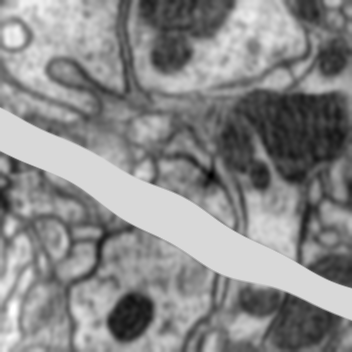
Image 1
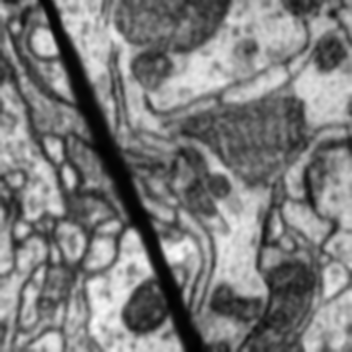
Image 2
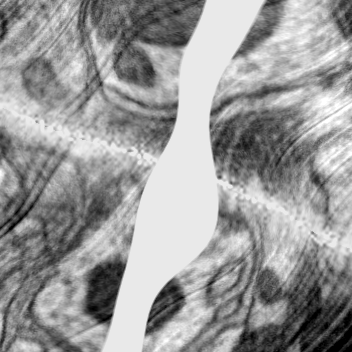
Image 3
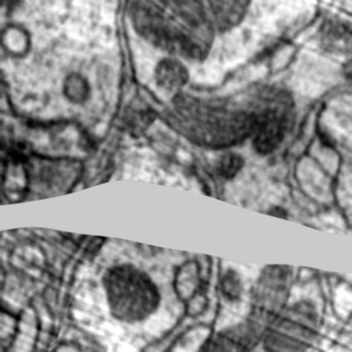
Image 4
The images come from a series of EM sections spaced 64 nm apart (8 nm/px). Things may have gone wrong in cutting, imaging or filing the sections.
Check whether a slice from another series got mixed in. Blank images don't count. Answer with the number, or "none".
none

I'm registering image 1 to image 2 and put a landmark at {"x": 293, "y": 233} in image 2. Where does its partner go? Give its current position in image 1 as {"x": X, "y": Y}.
{"x": 332, "y": 232}

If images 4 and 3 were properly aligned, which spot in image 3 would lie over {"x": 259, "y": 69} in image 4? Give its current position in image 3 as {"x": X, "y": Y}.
{"x": 259, "y": 101}

